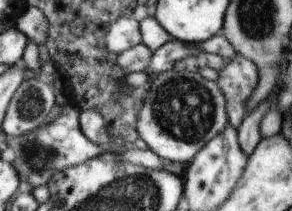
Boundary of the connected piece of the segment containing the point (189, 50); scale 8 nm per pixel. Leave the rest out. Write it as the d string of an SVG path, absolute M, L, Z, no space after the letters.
M172 39L153 52L146 73L148 75L159 75L164 71L171 71L172 68L174 68L174 62L184 60L184 58L188 58L188 56L194 56L194 54L200 53L202 53L202 50L200 50L195 43Z

